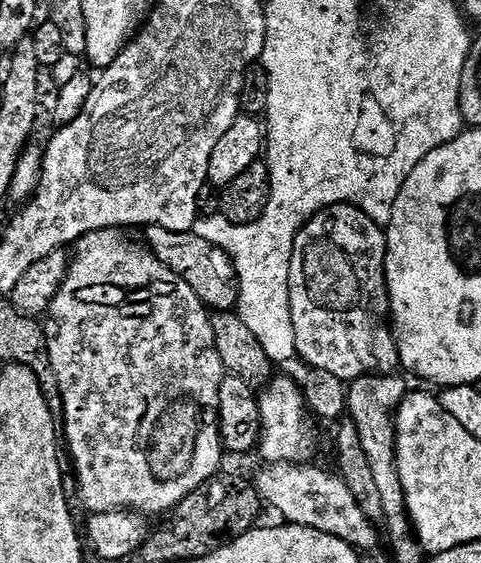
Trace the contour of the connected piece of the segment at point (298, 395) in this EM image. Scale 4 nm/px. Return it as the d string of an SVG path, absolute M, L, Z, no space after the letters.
M271 378L266 392L261 392L262 442L260 452L274 465L306 465L318 451L318 435L313 431L312 411L305 390L294 379Z

